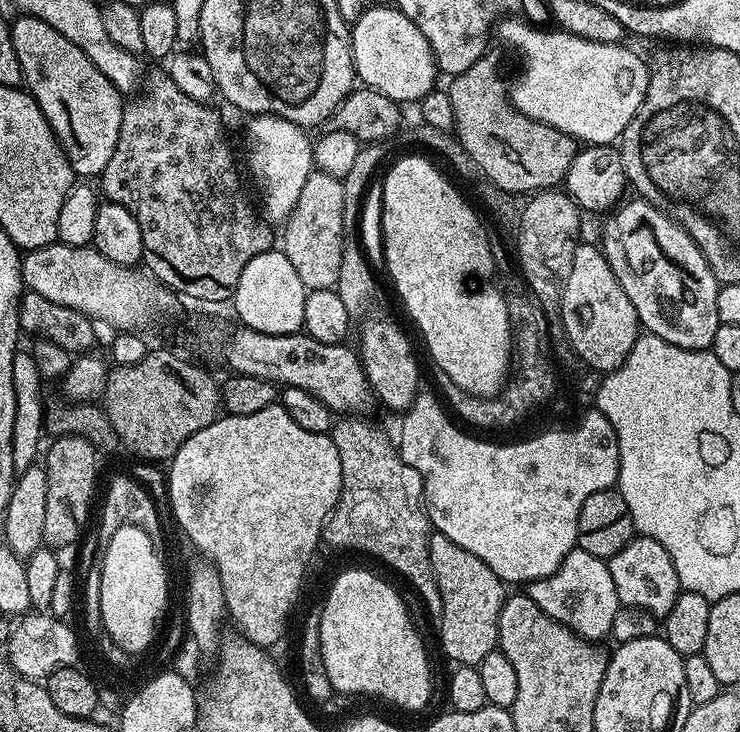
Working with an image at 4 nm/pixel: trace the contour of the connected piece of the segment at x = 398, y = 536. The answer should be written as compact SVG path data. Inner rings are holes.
M348 414L337 419L332 425L331 437L338 446L338 458L342 458L342 490L340 501L324 523L323 543L332 548L349 548L352 552L369 552L376 560L381 560L388 568L393 568L400 576L412 583L412 588L424 599L432 618L442 614L442 594L430 566L428 537L430 521L424 505L424 479L400 457L400 449L376 424L364 420L363 415Z

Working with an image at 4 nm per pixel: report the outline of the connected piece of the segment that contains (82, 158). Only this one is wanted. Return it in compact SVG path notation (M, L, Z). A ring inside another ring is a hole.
M20 14L11 21L12 45L14 54L20 63L20 74L23 87L38 102L46 122L52 127L56 141L64 148L66 158L70 162L73 173L80 178L98 178L106 170L106 162L114 155L114 146L118 146L122 114L126 103L125 97L112 85L110 78L70 42L70 38L62 38L54 26L46 26L42 18L34 18Z

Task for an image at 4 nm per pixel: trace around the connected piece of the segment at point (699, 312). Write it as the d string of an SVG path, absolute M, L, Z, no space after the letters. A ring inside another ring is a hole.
M639 198L631 199L625 199L615 211L603 217L604 229L600 232L600 240L598 239L598 247L606 262L610 262L614 278L618 278L622 290L626 290L626 298L634 302L634 310L645 333L662 338L674 346L682 346L686 350L711 349L714 334L720 325L718 294L721 285L716 275L708 269L702 250L698 250L694 238L690 238L683 226L652 204Z

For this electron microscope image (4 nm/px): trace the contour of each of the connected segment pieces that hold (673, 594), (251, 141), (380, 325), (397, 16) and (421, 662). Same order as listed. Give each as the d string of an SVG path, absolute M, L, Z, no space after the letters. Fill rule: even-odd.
M633 535L632 540L626 542L618 554L609 556L607 561L610 578L614 578L614 590L618 590L621 605L641 608L654 617L662 618L681 594L674 562L670 554L666 554L666 549L654 542L654 538Z
M260 115L252 116L249 121L246 132L248 168L262 198L265 212L263 215L271 223L280 224L293 212L306 184L306 178L314 170L313 141L305 129L288 119L280 119L274 115Z
M368 320L360 332L358 347L360 364L368 379L368 386L377 401L381 400L395 414L403 413L410 407L421 391L420 368L416 365L416 356L412 353L412 344L408 336L392 320Z
M389 6L389 8L365 7L361 16L351 25L350 31L352 67L363 87L386 94L386 98L404 106L407 106L411 100L412 103L418 102L426 93L437 87L438 69L434 54L430 50L430 42L426 42L422 30L418 30L418 26L414 26L414 22L410 22L410 18L406 18L406 14L402 14L399 8L395 6Z
M348 568L345 572L340 572L336 576L336 581L328 588L328 597L320 608L320 641L322 642L322 662L326 666L326 675L330 677L333 689L337 693L345 692L348 696L377 696L380 700L389 700L392 704L397 704L400 708L405 708L408 712L416 712L419 708L424 708L428 704L428 699L432 696L432 668L428 665L428 652L424 649L424 640L420 637L418 629L412 625L412 616L408 613L408 608L404 605L404 600L383 580L380 576L375 576L372 572L367 572L364 568Z

